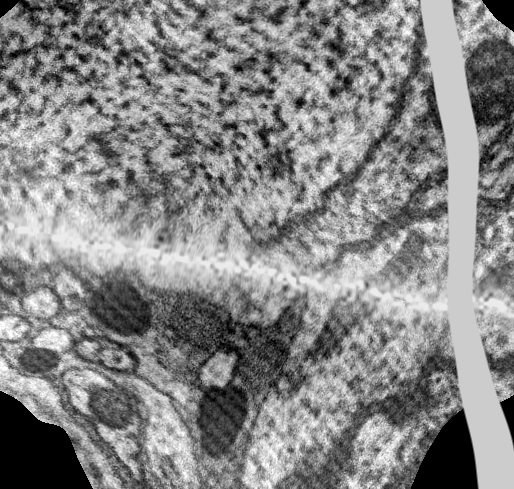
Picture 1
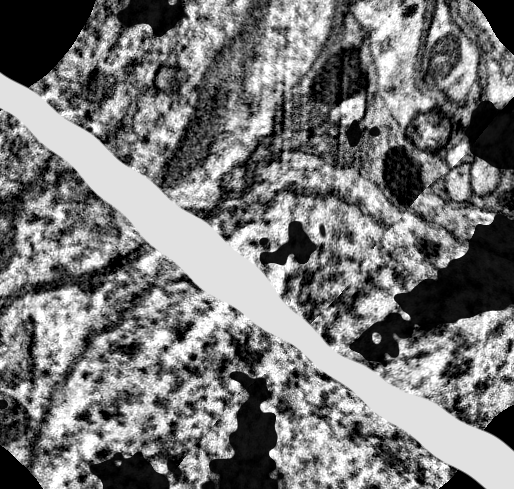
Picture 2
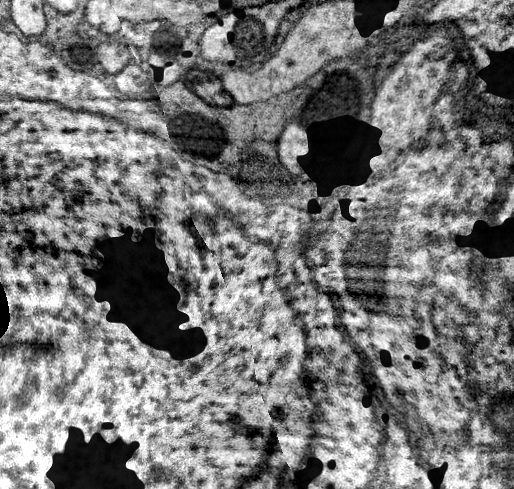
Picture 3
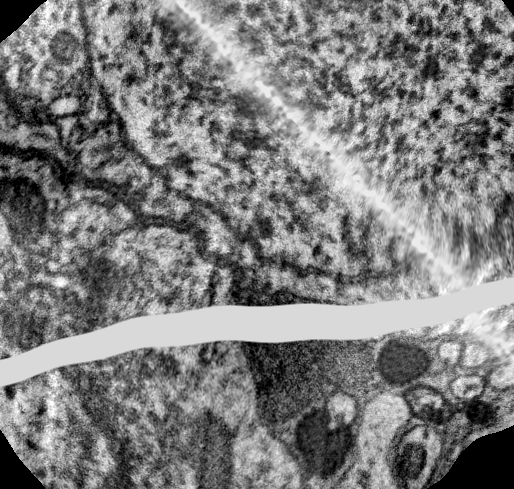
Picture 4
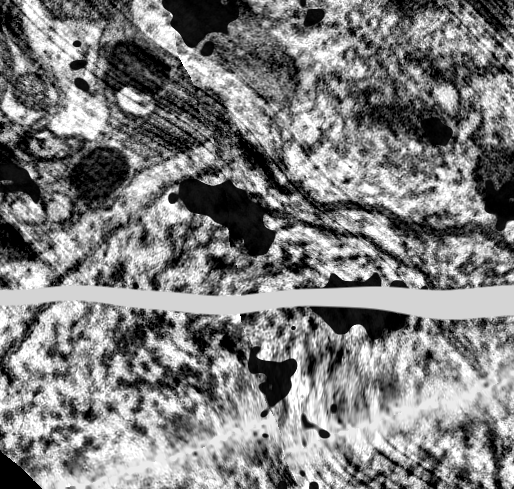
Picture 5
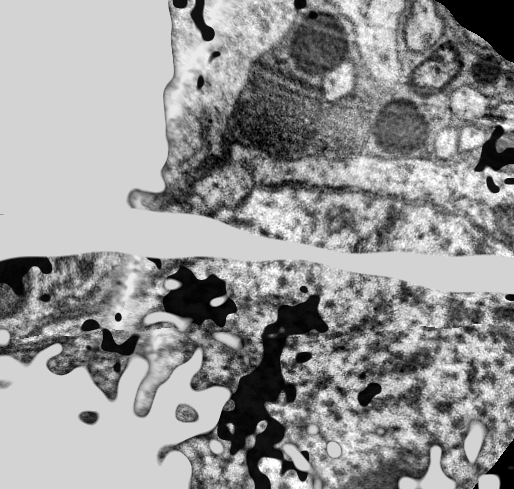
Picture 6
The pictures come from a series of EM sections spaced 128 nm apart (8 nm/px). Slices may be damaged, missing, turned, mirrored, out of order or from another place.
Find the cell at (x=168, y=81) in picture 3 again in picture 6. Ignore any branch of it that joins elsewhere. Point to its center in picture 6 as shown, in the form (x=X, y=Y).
(x=470, y=103)

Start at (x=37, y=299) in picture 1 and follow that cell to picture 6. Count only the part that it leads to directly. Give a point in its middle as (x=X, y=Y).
(x=471, y=137)

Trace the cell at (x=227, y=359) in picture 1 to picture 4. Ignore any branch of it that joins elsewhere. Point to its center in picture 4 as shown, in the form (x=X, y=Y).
(x=342, y=409)

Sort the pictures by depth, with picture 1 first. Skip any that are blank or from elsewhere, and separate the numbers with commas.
1, 3, 2, 5, 4, 6

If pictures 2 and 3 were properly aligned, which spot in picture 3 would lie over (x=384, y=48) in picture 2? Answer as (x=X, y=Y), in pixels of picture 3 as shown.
(x=310, y=49)

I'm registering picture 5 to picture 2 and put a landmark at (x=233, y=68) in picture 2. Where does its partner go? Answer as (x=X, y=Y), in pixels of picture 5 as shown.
(x=266, y=67)

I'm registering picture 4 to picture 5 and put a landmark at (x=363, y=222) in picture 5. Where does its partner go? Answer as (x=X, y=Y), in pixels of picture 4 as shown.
(x=163, y=200)

